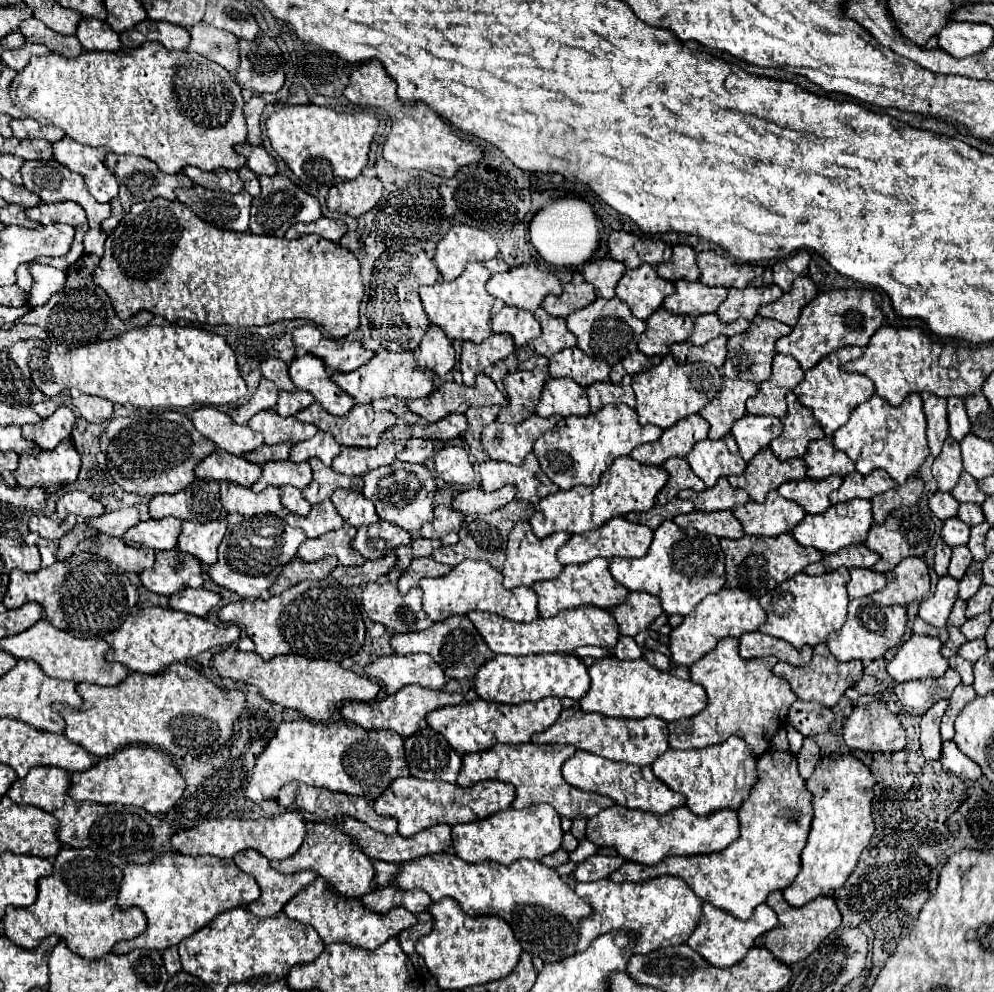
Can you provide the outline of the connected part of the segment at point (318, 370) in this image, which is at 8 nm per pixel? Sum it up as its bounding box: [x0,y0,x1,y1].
[290,355,354,415]

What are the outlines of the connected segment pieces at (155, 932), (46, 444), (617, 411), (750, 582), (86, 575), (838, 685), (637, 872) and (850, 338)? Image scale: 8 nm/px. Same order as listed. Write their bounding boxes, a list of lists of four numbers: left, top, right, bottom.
[[112,853,258,953],[22,407,74,449],[534,405,662,489],[720,533,824,597],[4,553,138,637],[772,643,864,707],[610,749,814,919],[776,289,882,371]]

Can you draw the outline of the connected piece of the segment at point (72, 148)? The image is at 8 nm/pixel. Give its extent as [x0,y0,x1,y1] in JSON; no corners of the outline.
[52,137,118,203]

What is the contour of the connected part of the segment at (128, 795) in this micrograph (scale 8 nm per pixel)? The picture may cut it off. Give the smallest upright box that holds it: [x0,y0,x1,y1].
[70,745,186,815]

